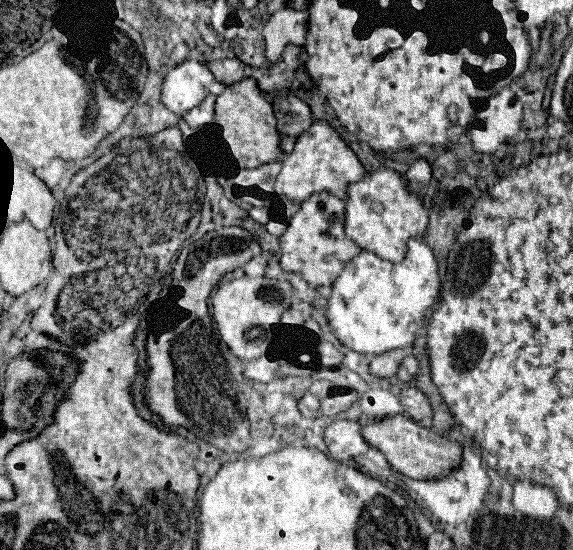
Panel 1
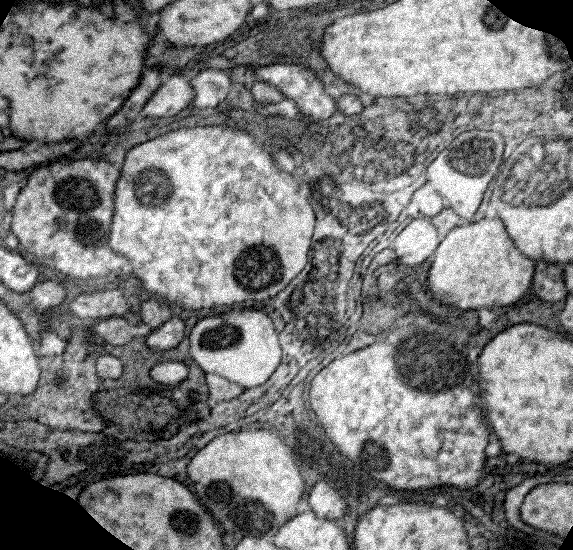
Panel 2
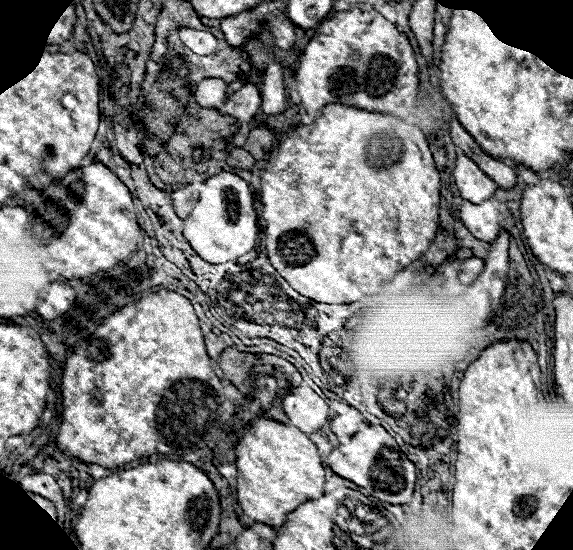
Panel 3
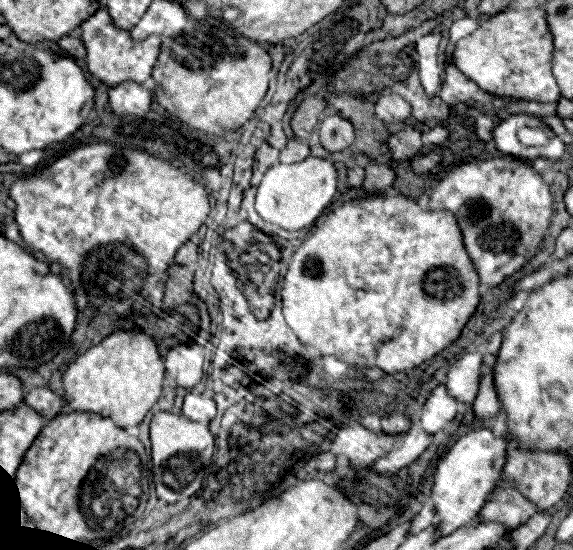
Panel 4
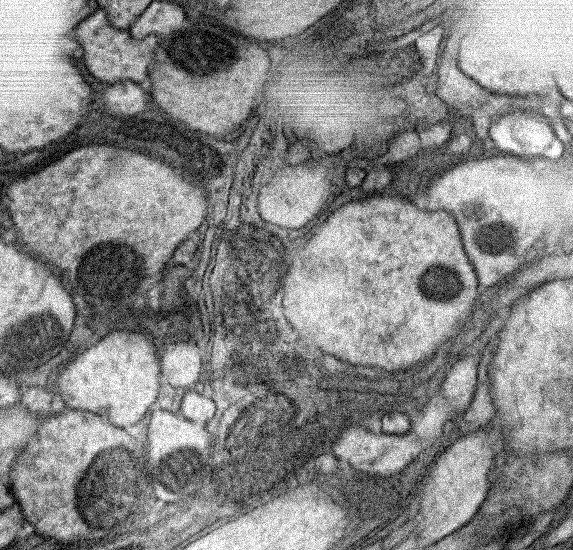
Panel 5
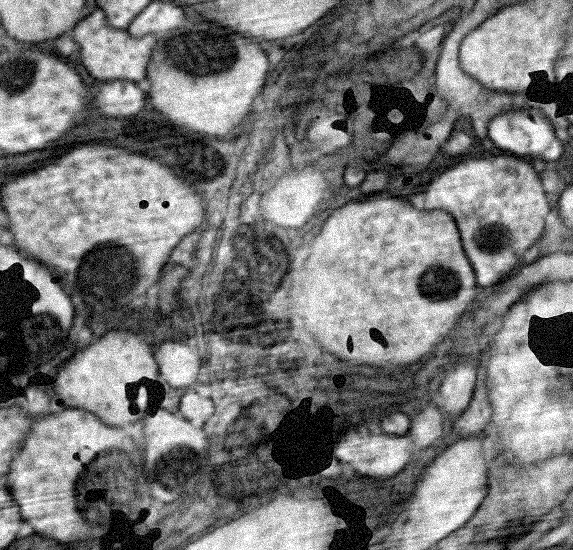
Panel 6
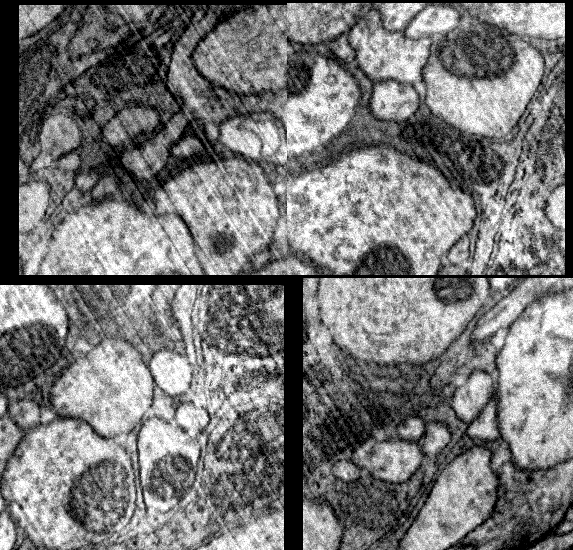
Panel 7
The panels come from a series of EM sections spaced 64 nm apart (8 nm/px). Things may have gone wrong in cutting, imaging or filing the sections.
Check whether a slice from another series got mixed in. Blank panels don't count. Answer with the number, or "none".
1

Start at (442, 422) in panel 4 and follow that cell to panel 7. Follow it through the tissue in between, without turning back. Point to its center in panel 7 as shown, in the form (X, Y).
(438, 436)

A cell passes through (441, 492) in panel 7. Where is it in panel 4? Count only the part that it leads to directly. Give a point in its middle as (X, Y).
(470, 471)

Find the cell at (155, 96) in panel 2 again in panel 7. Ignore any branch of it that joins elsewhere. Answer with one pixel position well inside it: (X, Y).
(468, 402)

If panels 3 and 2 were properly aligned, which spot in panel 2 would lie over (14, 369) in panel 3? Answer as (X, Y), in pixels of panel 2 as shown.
(402, 539)

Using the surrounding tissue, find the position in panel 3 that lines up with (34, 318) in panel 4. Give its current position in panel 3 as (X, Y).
(178, 507)

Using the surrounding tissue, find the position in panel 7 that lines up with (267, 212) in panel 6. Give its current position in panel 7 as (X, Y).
(545, 214)

